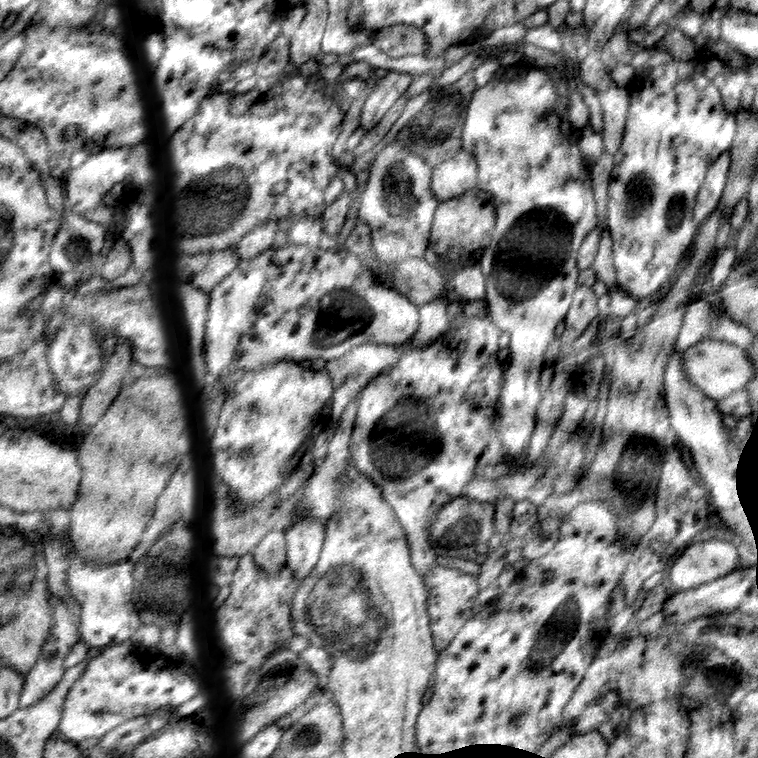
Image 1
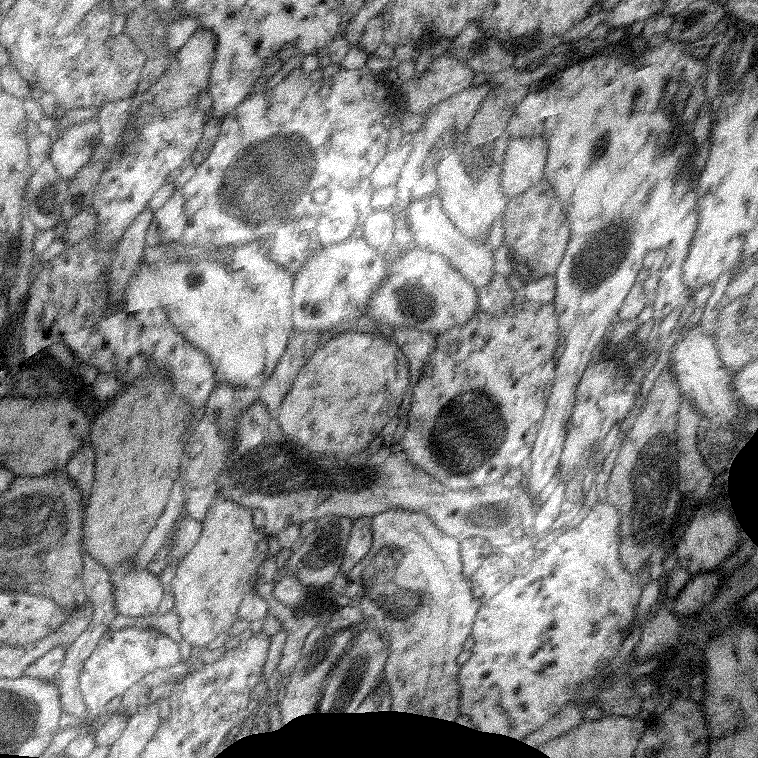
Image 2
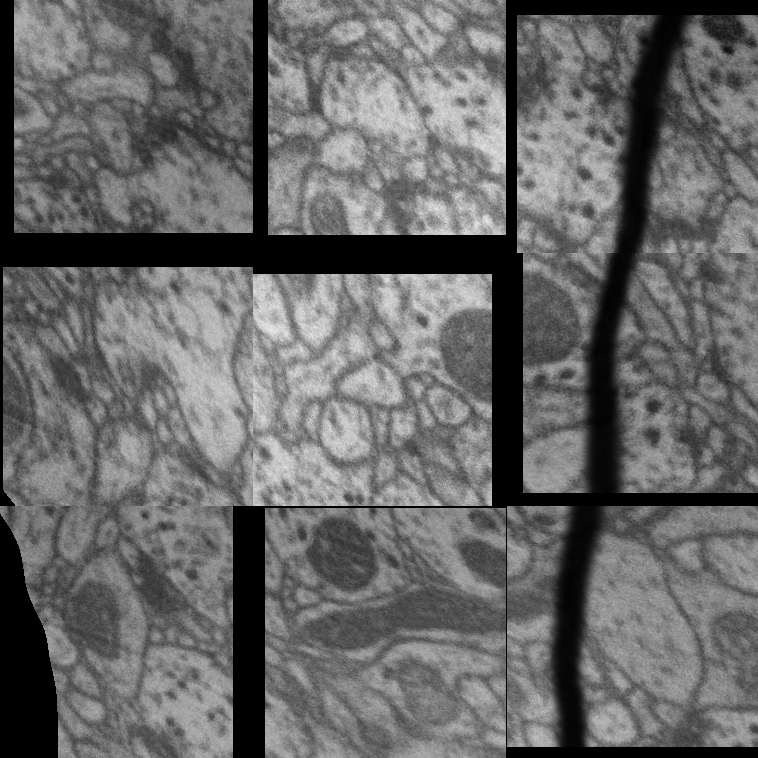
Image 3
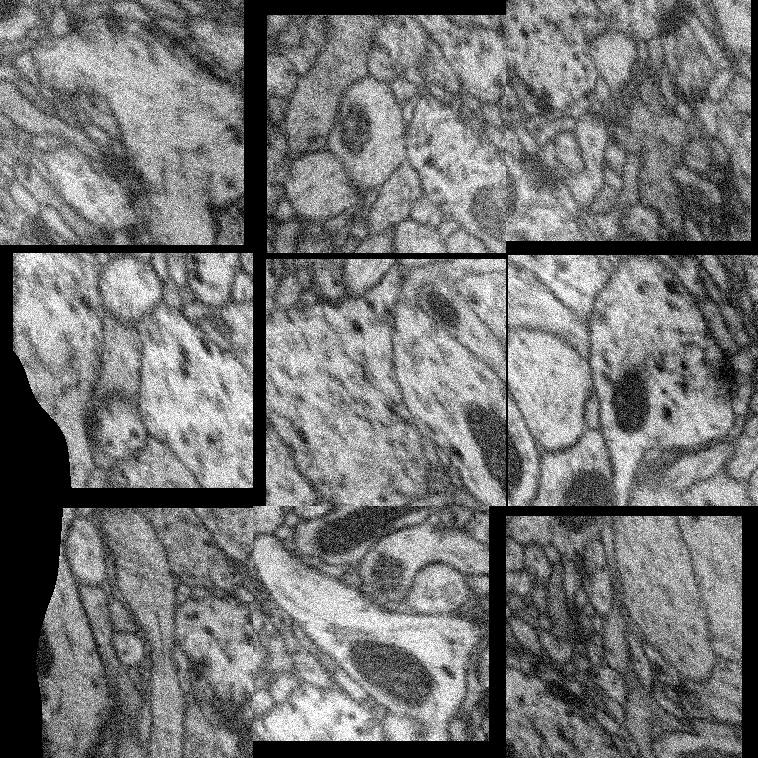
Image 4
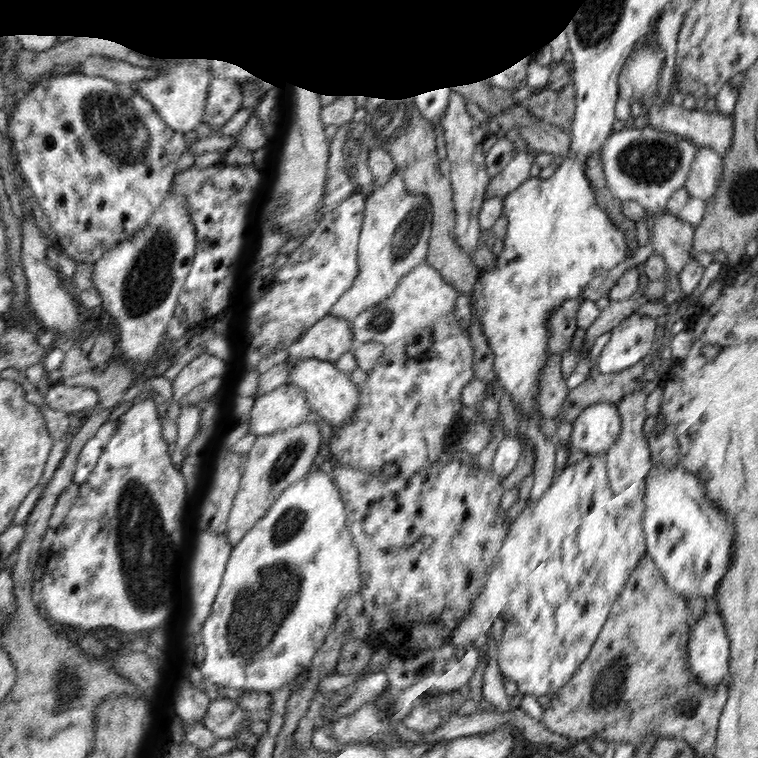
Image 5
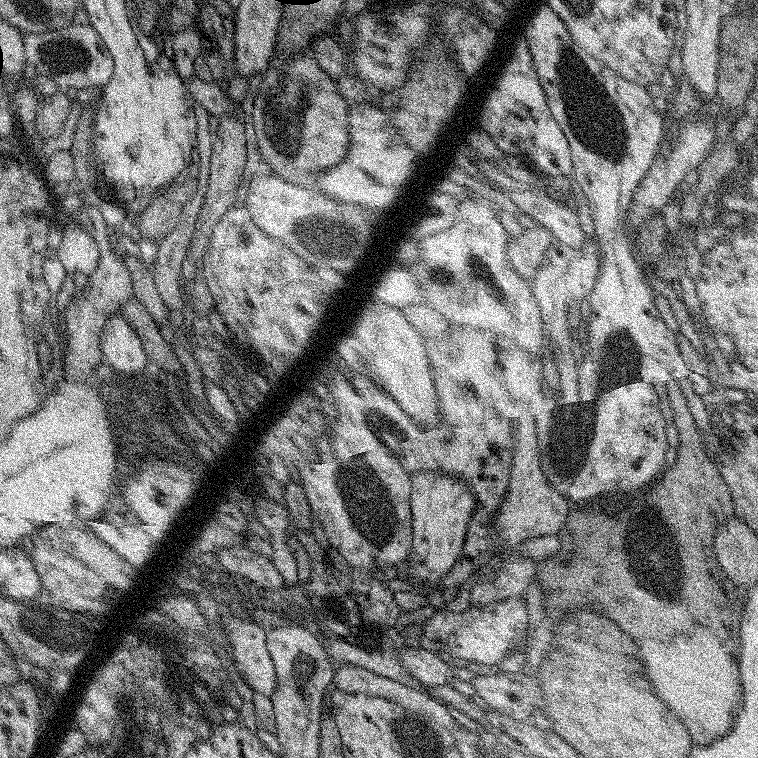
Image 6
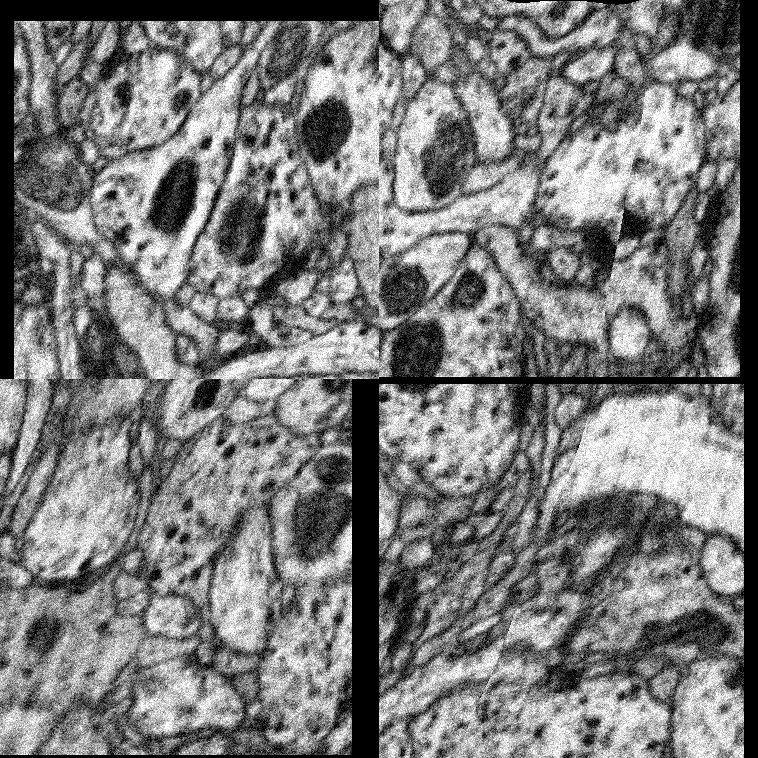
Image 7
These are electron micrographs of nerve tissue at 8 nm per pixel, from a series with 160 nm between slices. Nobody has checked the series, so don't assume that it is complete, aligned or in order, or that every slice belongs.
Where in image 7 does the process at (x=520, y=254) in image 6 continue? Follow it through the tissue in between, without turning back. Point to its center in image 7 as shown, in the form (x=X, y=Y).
(x=183, y=321)

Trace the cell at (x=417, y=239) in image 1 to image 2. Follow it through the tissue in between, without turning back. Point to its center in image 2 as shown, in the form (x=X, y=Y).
(x=470, y=168)

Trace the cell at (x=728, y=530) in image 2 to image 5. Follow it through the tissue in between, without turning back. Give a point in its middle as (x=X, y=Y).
(x=710, y=645)

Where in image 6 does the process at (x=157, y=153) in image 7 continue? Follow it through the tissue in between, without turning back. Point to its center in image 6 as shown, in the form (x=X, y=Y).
(x=598, y=424)

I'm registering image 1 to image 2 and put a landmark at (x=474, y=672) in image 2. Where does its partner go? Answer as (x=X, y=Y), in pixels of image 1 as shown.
(x=448, y=718)

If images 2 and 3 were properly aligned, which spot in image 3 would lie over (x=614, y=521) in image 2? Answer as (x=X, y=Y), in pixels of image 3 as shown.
(x=141, y=635)

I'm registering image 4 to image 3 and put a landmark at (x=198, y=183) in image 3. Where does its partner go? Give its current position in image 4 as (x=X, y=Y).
(x=187, y=95)

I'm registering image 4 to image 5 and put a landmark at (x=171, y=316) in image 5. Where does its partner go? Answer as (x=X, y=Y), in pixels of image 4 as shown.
(x=598, y=103)

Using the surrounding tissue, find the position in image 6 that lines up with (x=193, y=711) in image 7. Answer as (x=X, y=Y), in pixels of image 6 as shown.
(x=461, y=642)

